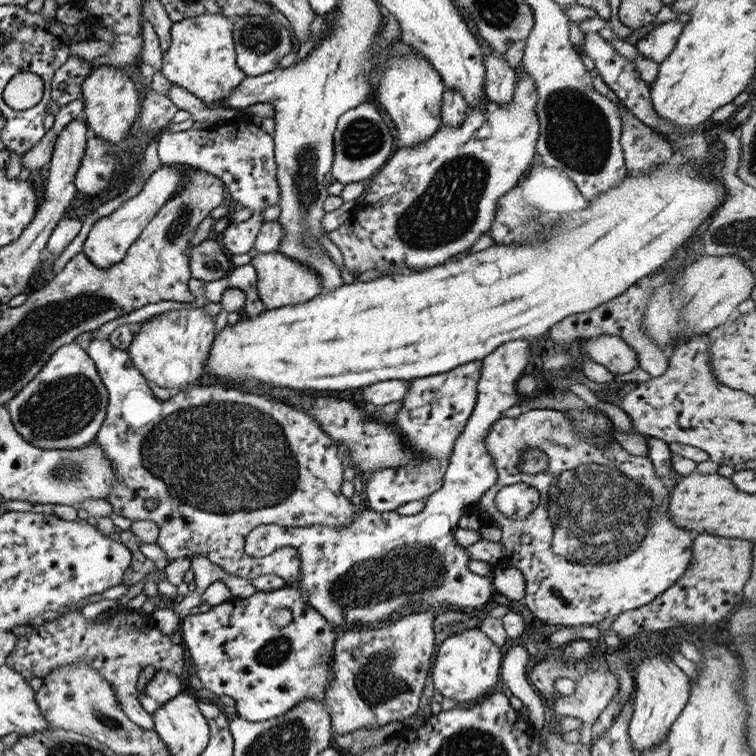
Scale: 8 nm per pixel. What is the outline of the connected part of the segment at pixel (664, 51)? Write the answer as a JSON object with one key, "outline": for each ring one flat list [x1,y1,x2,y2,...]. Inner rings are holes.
{"outline":[[679,19,663,22,635,45,638,53,654,62,661,63,678,43,685,23]]}

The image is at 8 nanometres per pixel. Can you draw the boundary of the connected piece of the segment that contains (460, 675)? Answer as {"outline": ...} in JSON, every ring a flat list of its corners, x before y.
{"outline":[[480,625,452,635,440,644,434,660,432,678,435,690,440,691,444,697,456,700,458,705,473,705,486,698,494,684,498,684,502,659,500,647,486,636]]}

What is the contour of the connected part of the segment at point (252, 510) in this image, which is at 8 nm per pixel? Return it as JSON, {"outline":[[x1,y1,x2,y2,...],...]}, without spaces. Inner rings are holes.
{"outline":[[108,338,92,339,85,349,89,357,95,362,95,367,109,396,106,418,97,432,95,440,92,442,98,445,100,452,104,452,104,458,112,464,112,471,116,474,116,481,114,481,108,497,104,500,112,505,112,514,116,514,116,516,124,516,124,518,133,522,136,520,156,522,158,528,160,528,157,544,165,552,168,560,186,559,193,554,201,554,209,557,220,568,227,570,230,574,240,576,240,578,254,580,265,574,275,574,286,580,288,585,294,585,296,580,300,578,301,556,299,552,292,546,284,546,262,558,248,556,245,551,245,540,248,534,254,528,266,524,287,528,310,527,313,525,348,527,352,523,352,519,356,517,356,506,353,506,352,502,350,502,351,500,343,496,341,492,342,483,344,482,344,455,337,447,337,442,330,435,327,435,321,424,317,423,317,420,313,419,305,410,280,401,266,400,266,396,256,394,256,392,252,392,252,394,246,392,244,394,244,392,222,388,222,386,218,385,192,385,186,390,174,392,170,400,162,401,146,385,145,376,142,376,140,369,136,368,127,351,114,348],[150,499,158,502,156,510,146,510,145,503]]}

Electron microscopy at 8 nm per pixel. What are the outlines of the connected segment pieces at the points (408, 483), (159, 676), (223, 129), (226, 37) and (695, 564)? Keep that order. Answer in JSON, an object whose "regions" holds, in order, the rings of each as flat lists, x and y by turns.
{"regions":[[[475,360,448,372,409,381,408,392,401,400,402,408,389,422,389,426,395,426,399,434,422,458,418,466,374,471,374,474,366,479,366,498,370,510,398,511,403,504,425,500,440,490,442,479,450,465,450,457,454,453,456,439,462,434,474,410,482,367,483,360]],[[156,671,153,678,146,684,139,699,144,710,151,715,159,710,168,700,181,692,182,684,178,675,170,671]],[[241,113,229,122,222,122,209,130,189,129,170,133,165,129,156,137,156,141,158,156,163,165,189,165,218,176,233,200,252,211,247,221,228,225,218,238,223,250,232,257,253,250,259,229,265,221,265,208,278,205,281,197,273,135,252,124,247,114]],[[202,14,173,23,170,27,172,42,163,54,162,74,206,104,226,98,247,77,237,65,232,28,233,18,222,14]],[[696,534,693,540,692,560,690,560,689,567,677,582,660,596,656,597,651,603,634,610,621,612,611,624,610,632,614,632,624,639,640,634,644,629,648,630,648,632,660,632,660,630,668,632,671,628,686,626,686,624,705,627,722,620,728,614,730,616,744,598,744,586,748,583,752,572,754,547,754,542,740,538]]]}

